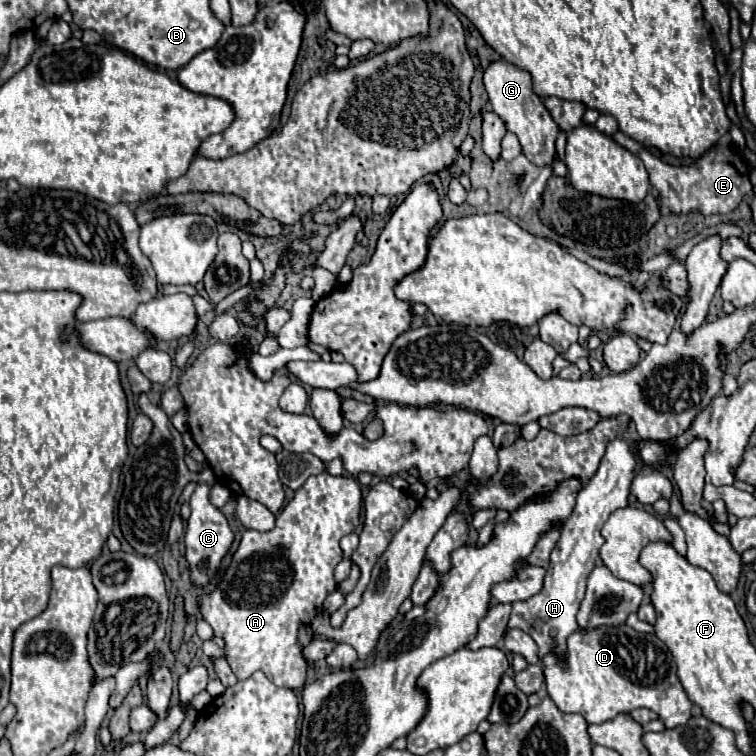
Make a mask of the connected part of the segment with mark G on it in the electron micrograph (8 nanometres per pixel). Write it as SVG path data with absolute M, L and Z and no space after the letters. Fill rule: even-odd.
M494 61L484 71L484 87L490 97L492 111L506 123L506 129L518 135L524 155L540 167L550 167L554 175L566 175L566 165L556 157L556 137L558 125L546 111L542 99L532 91L532 79L526 71L510 65L506 61Z

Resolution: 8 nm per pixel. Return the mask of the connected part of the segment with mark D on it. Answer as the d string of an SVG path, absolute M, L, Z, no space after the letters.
M628 625L618 627L596 627L594 631L574 631L566 643L566 655L560 659L558 655L550 653L542 657L544 665L544 685L550 699L562 713L578 713L588 723L604 723L614 719L618 713L630 713L634 709L646 707L658 713L668 729L684 725L690 719L692 703L678 681L676 663L672 653L668 651L666 643L662 643L654 633L638 633Z

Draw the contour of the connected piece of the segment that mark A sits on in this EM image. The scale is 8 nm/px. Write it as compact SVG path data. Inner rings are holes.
M328 471L308 477L306 483L294 491L294 497L276 515L276 527L272 531L246 531L242 535L238 551L232 555L216 589L198 597L198 609L202 617L214 629L214 635L224 639L224 653L234 675L244 681L254 671L262 671L274 685L286 689L302 689L306 683L306 659L302 645L298 643L300 625L310 625L316 615L322 613L324 599L336 591L334 569L342 561L340 539L350 535L360 523L362 495L358 501L358 483L346 475L330 475ZM258 559L266 569L242 569L242 561Z

